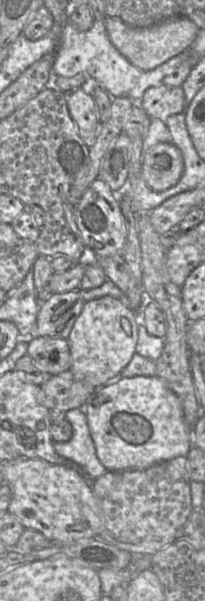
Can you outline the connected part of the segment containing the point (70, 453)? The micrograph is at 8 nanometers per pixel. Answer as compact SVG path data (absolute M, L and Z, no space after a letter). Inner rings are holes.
M81 408L71 409L66 412L65 420L71 424L72 436L66 442L53 441L55 452L76 463L92 484L107 469L97 457L85 412Z

